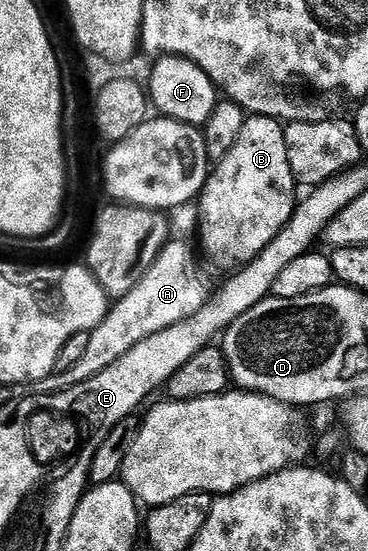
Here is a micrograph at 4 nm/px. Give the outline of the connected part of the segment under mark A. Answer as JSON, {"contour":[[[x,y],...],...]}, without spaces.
{"contour":[[[169,241],[159,252],[155,264],[145,274],[145,278],[139,280],[139,284],[135,284],[135,288],[131,288],[131,292],[127,292],[110,305],[106,318],[91,331],[87,349],[75,364],[75,368],[67,368],[67,372],[62,374],[56,372],[48,374],[43,380],[32,383],[33,387],[36,390],[54,390],[56,394],[61,393],[62,390],[70,390],[73,386],[91,380],[91,376],[103,372],[103,368],[115,364],[115,360],[119,360],[119,356],[123,356],[131,348],[135,348],[135,344],[139,344],[139,340],[147,340],[147,336],[151,336],[155,332],[163,332],[163,328],[171,328],[171,324],[182,322],[184,318],[189,318],[195,312],[199,312],[199,308],[203,308],[203,304],[207,300],[207,290],[205,294],[205,282],[199,275],[193,274],[192,266],[192,248],[185,242]]]}

